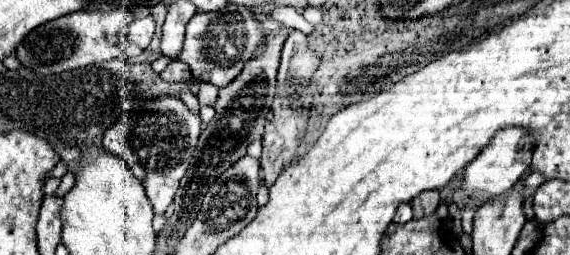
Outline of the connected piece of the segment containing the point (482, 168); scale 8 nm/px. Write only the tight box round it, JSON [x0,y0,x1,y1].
[461,127,535,195]

